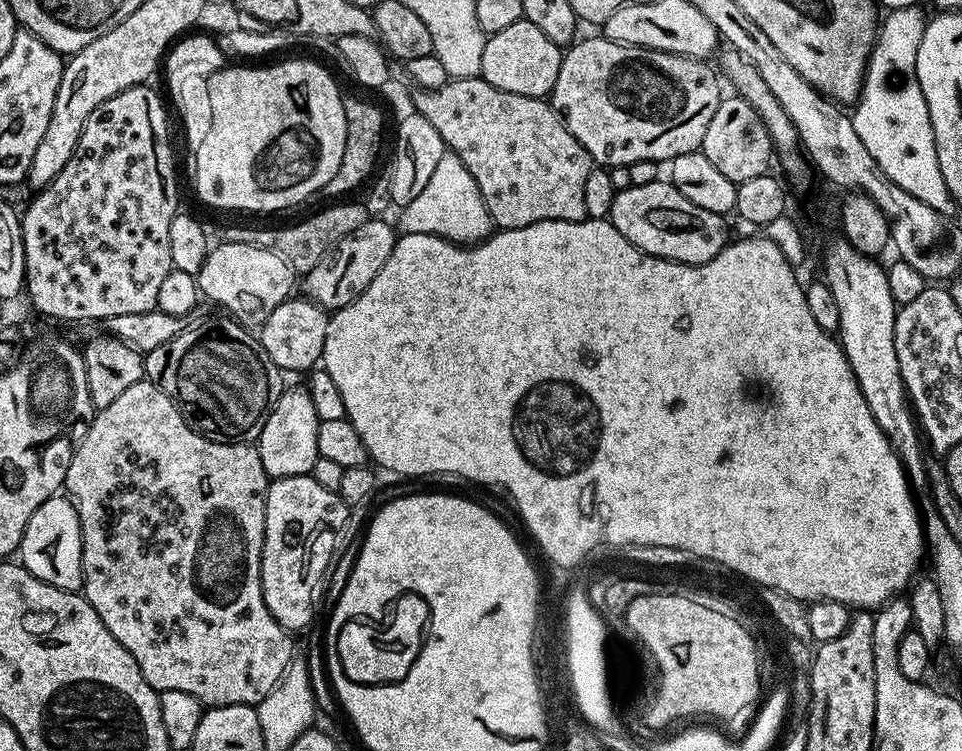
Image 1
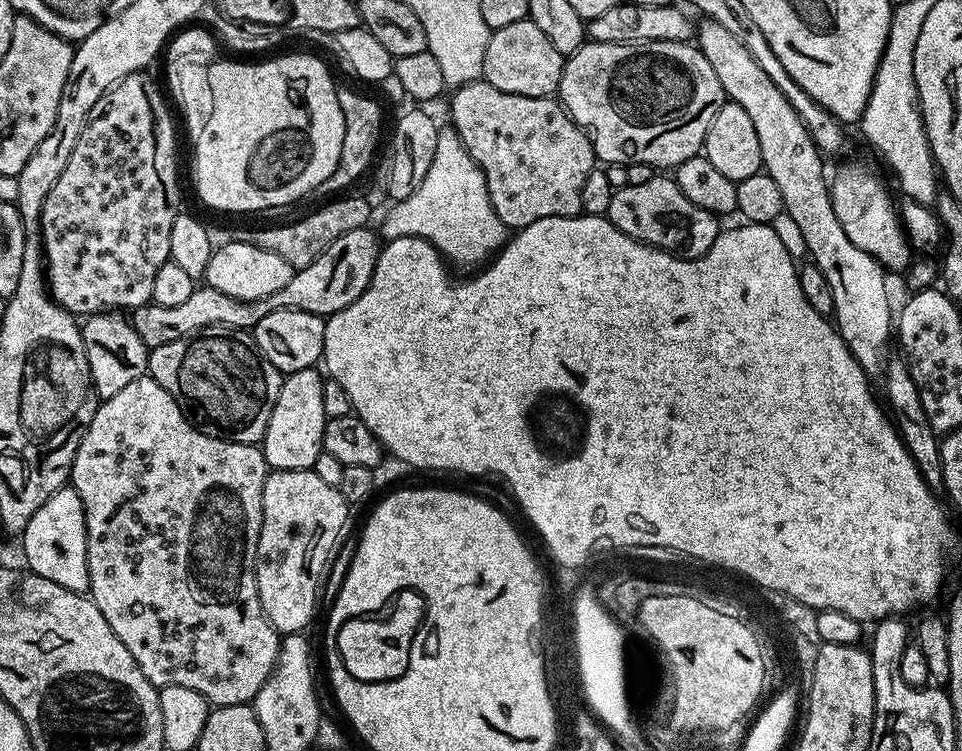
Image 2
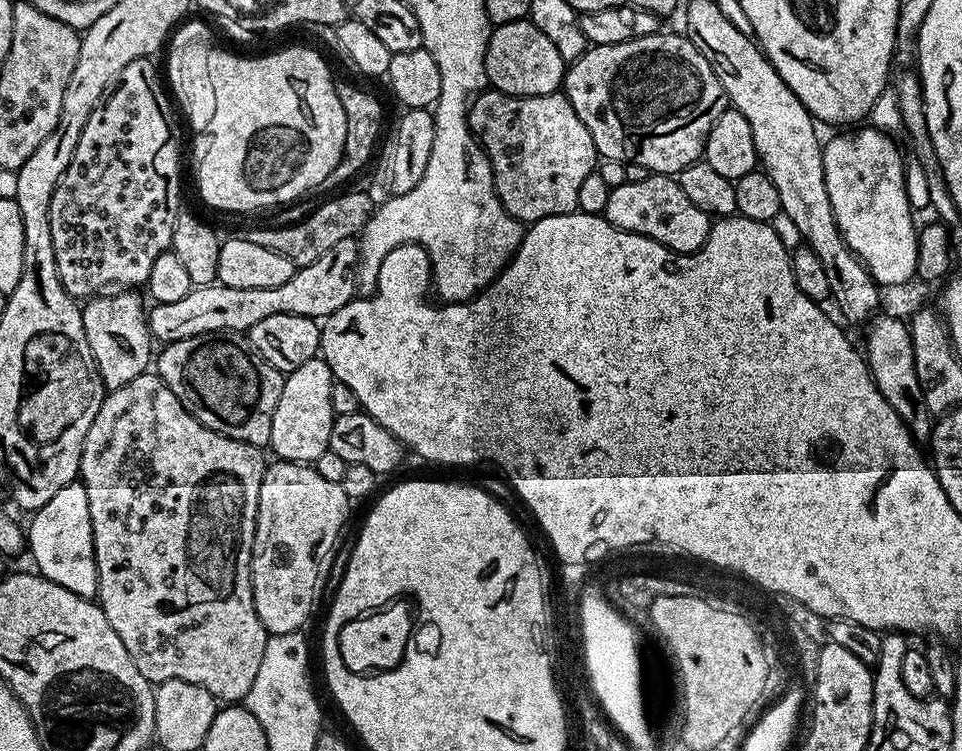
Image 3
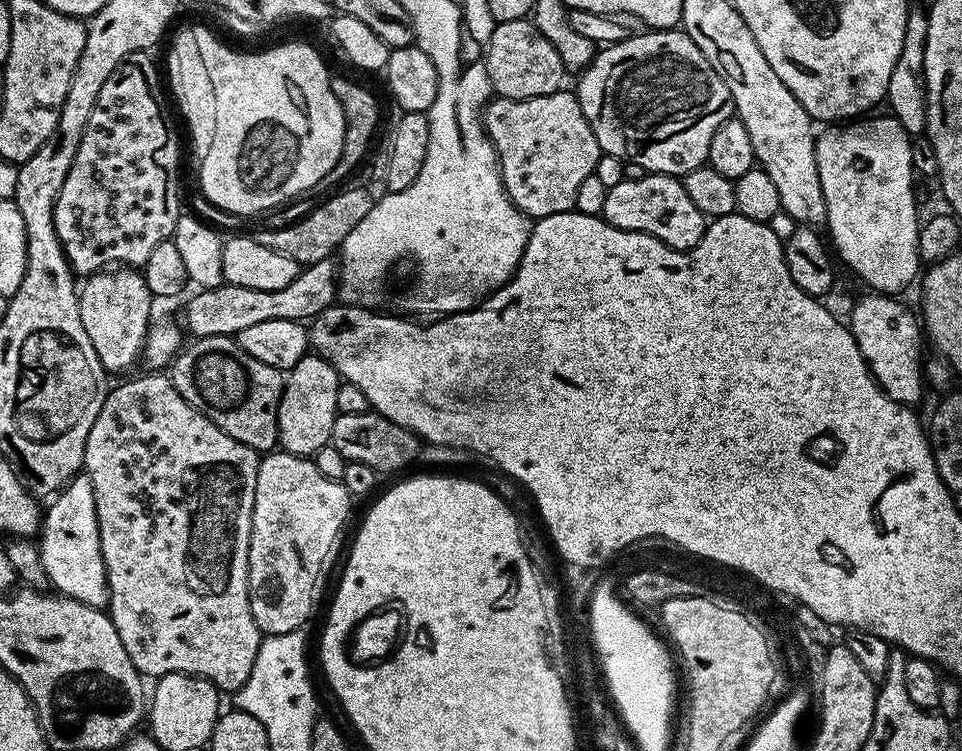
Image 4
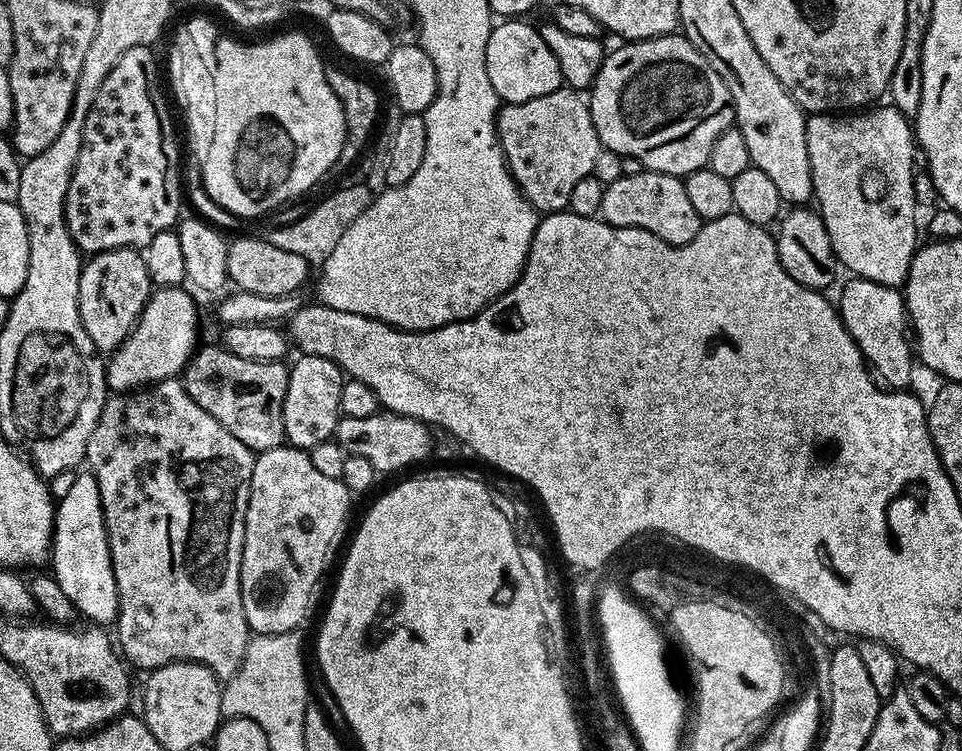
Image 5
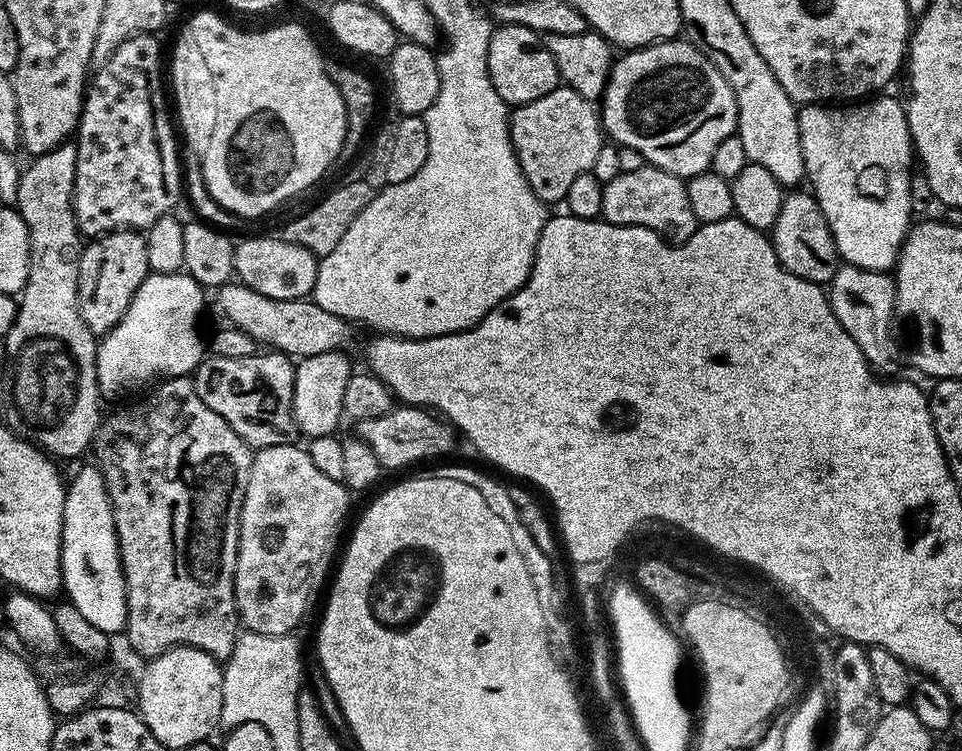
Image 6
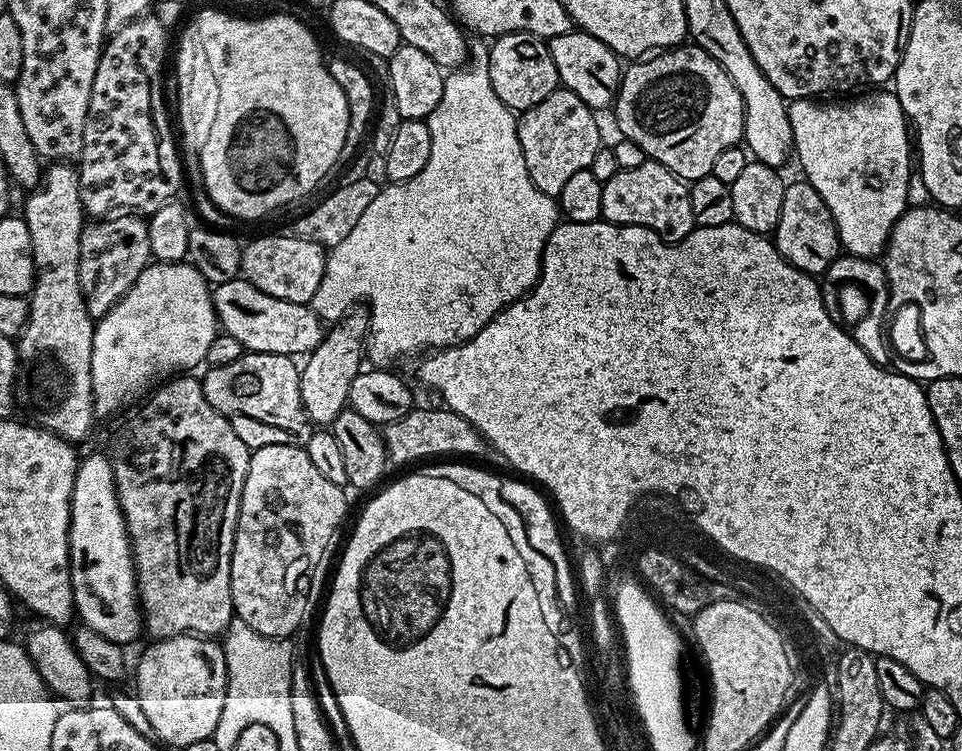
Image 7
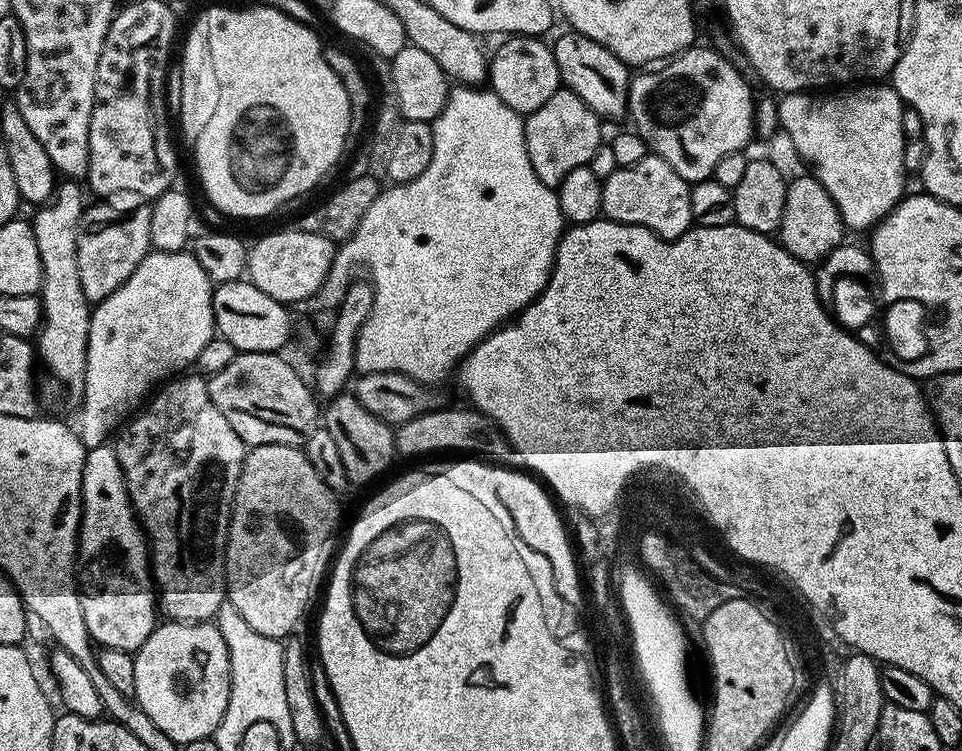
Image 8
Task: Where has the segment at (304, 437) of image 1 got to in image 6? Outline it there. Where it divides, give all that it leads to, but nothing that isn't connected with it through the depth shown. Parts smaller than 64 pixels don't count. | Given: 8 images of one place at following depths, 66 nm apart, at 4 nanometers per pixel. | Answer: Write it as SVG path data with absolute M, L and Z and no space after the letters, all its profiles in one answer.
M343 351L323 352L303 357L295 365L294 398L292 413L296 419L296 427L305 437L331 436L337 431L340 420L344 416L342 410L342 394L346 391L346 382L354 374L354 367L344 357Z

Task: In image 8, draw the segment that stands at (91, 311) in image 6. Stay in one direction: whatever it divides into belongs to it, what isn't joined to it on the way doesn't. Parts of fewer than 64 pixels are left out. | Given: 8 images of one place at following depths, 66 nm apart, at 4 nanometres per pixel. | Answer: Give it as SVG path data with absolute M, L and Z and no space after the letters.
M96 202L82 217L82 227L78 234L78 278L82 278L82 290L90 302L110 298L118 286L138 270L142 258L146 258L152 248L150 242L151 207L136 208L133 212L120 213L111 208L111 203Z

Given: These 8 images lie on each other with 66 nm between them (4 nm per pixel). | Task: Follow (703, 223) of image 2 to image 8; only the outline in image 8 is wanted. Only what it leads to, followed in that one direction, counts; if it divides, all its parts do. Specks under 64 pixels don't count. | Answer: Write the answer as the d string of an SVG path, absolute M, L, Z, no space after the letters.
M647 154L633 165L617 167L614 174L607 176L602 183L600 210L605 220L649 228L663 240L677 240L693 227L689 181L680 177L678 170L662 158Z

